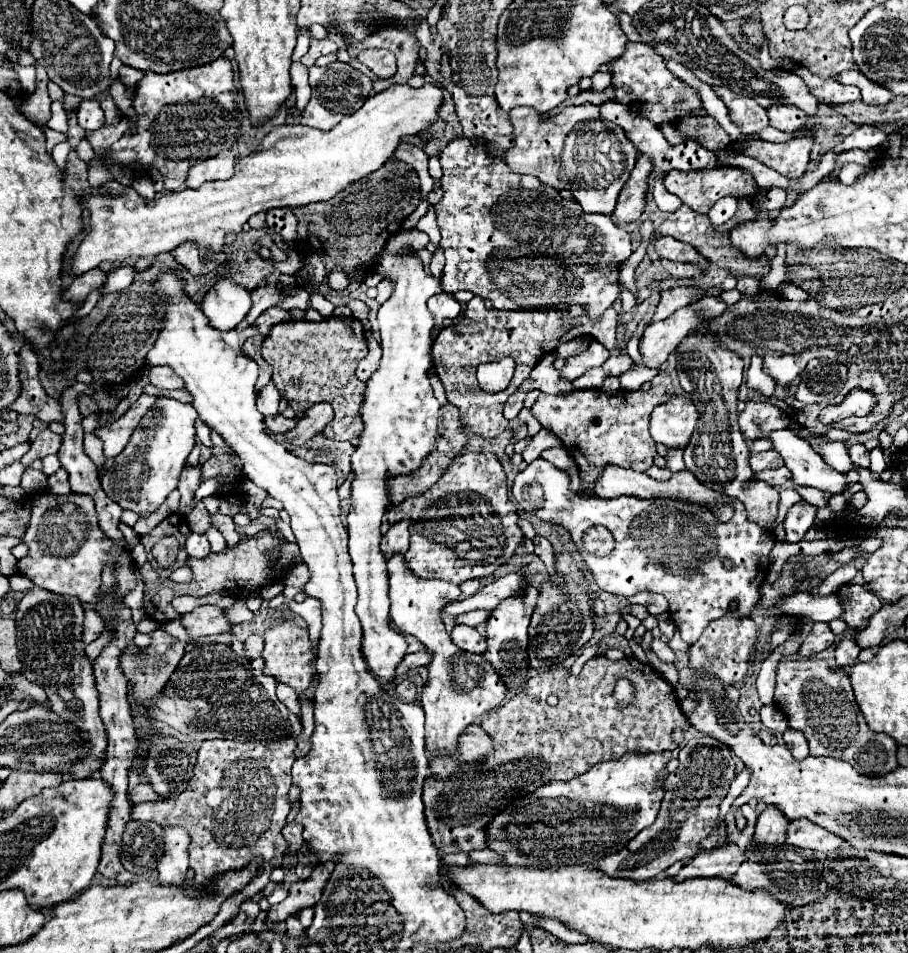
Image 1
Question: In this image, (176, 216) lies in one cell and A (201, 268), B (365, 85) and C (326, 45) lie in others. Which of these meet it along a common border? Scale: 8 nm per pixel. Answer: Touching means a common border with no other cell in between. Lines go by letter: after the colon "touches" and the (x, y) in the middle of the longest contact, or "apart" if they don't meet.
A: touches (196, 247)
B: touches (338, 122)
C: apart

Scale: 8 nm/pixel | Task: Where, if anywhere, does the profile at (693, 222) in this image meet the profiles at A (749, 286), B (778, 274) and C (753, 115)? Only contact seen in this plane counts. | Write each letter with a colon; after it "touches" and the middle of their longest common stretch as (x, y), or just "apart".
A: touches (749, 276)
B: touches (769, 270)
C: apart

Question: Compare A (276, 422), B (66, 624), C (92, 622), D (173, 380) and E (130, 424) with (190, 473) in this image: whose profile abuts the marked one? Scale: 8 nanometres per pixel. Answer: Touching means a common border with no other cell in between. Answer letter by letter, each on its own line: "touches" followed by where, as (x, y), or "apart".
A: apart
B: apart
C: apart
D: apart
E: apart

